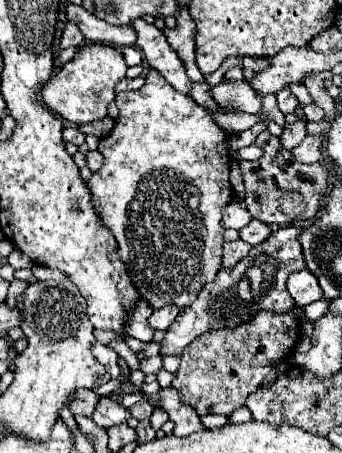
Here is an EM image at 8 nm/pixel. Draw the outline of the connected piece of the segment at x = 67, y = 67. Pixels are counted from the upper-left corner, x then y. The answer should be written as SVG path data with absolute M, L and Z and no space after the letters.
M84 44L76 52L76 56L66 62L58 74L54 74L42 88L42 100L44 104L64 120L72 124L86 124L102 120L108 112L108 104L116 98L114 86L118 80L126 76L126 62L122 58L122 52L114 46L106 44Z

